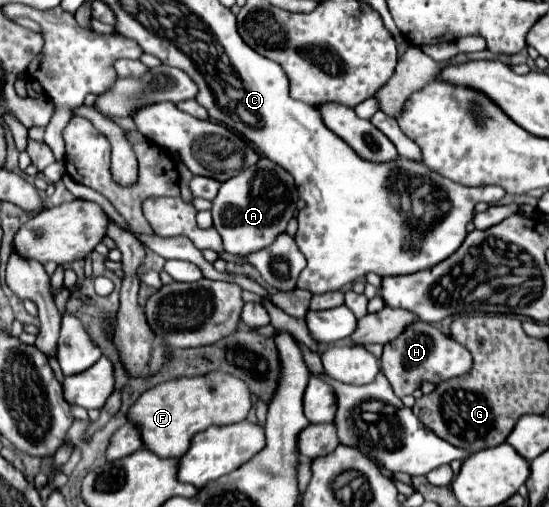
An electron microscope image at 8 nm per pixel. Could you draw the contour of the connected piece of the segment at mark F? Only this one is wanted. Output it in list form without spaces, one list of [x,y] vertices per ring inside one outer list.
[[[208,372],[204,376],[178,378],[170,382],[162,382],[150,390],[146,390],[134,408],[130,408],[130,422],[138,422],[142,442],[154,454],[162,458],[182,458],[194,434],[206,430],[208,426],[226,426],[234,422],[246,420],[252,408],[250,390],[246,382],[226,372]]]

